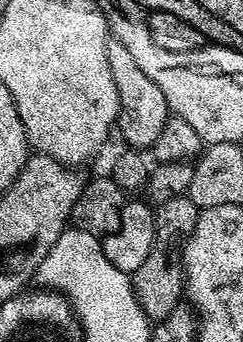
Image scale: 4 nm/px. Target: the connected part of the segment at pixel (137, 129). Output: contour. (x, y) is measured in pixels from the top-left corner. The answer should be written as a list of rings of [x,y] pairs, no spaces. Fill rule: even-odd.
[[[107,38],[106,60],[112,73],[112,81],[116,81],[116,97],[118,98],[117,134],[122,134],[125,146],[130,149],[153,148],[160,129],[164,129],[170,110],[164,101],[164,93],[136,65],[136,60],[128,53],[125,45],[120,45],[118,39]]]

